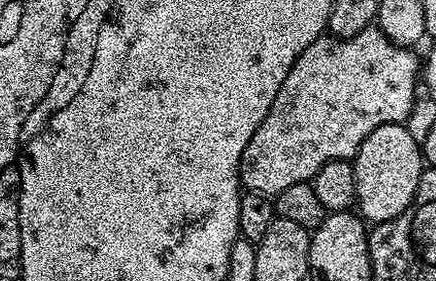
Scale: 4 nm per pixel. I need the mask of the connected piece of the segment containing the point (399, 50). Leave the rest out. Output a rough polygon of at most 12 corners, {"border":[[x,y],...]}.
{"border":[[370,27],[295,59],[241,156],[248,192],[312,182],[405,123],[419,57]]}

